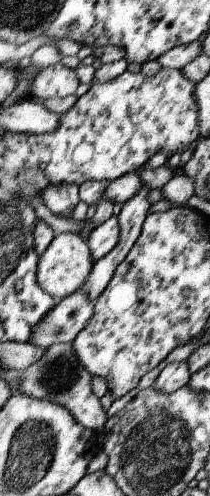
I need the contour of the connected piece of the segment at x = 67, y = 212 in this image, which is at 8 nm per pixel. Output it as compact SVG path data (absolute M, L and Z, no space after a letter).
M73 183L50 184L41 198L54 215L71 218L81 202L79 186Z

